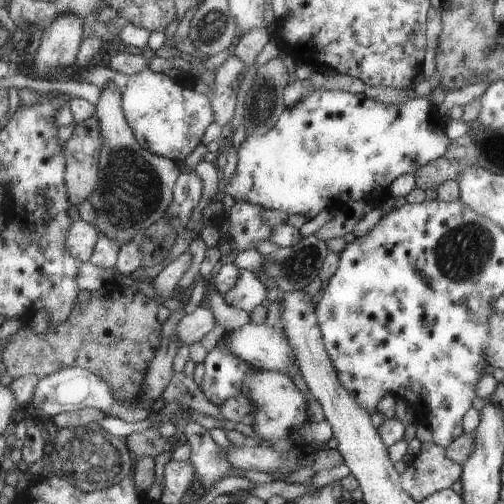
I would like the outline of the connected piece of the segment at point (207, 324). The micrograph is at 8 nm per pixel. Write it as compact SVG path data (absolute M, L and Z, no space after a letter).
M197 307L192 313L186 313L177 325L179 346L192 345L201 340L217 324L214 313L210 309Z

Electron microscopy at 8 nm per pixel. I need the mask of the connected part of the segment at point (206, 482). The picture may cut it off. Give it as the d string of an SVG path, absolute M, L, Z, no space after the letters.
M192 421L186 426L182 435L185 435L186 443L188 443L191 448L191 456L188 461L190 463L192 462L194 468L196 468L195 474L200 476L202 484L208 491L214 486L216 480L221 477L226 478L226 476L230 476L225 474L234 466L232 466L229 460L226 460L226 457L221 453L222 448L214 442L209 430L201 426L198 422Z

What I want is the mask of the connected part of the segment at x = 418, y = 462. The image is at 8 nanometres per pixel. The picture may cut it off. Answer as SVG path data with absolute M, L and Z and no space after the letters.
M432 442L421 444L420 453L407 464L401 484L418 503L434 492L447 489L461 478L462 467L446 456L445 448Z

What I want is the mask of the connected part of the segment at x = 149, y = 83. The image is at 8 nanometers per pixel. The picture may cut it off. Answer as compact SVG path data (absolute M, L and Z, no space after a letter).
M149 70L140 71L130 76L128 84L122 89L123 108L126 120L129 121L137 140L151 153L165 156L178 164L182 164L192 151L202 143L206 128L214 122L212 100L205 93L193 89L189 82L174 79L166 73L153 73Z

